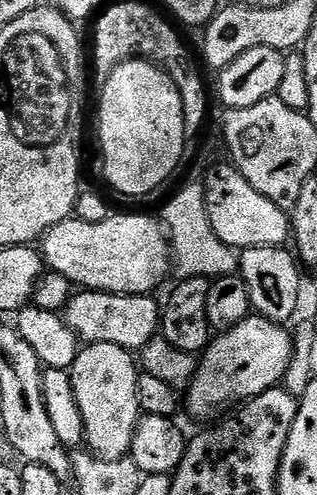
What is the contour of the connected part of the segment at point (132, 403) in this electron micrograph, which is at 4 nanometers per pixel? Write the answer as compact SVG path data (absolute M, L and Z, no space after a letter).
M114 343L85 344L74 359L70 372L74 399L78 401L78 411L82 413L87 448L102 460L129 456L134 427L142 416L137 358Z

